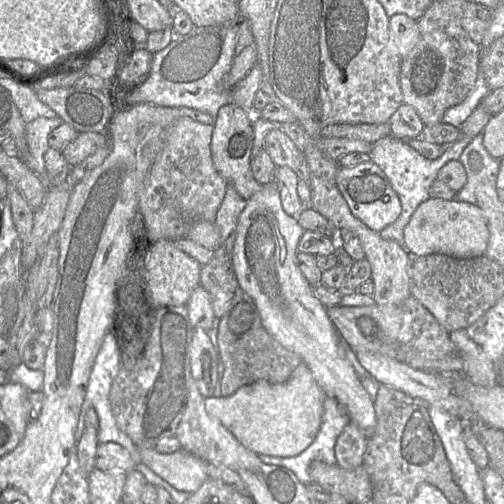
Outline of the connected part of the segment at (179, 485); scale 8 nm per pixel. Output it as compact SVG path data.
M138 448L139 460L176 490L194 493L209 478L207 462L183 449L170 454Z

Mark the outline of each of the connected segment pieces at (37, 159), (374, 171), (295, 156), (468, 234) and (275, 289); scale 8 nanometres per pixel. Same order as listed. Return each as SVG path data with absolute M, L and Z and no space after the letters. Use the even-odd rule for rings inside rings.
M56 116L54 118L39 117L26 123L26 135L28 143L27 167L42 181L47 184L47 172L44 162L44 154L49 148L49 134L62 125L64 121Z
M371 161L354 167L339 168L336 184L352 214L373 231L380 233L402 212L400 199L393 190L389 179L381 168Z
M274 129L267 134L265 149L277 167L291 168L299 180L310 184L310 170L304 153L281 129Z
M429 198L419 205L404 229L406 250L418 256L444 254L460 259L485 256L489 229L483 211L470 203Z
M276 180L263 185L263 188L247 201L246 207L238 218L237 237L231 253L238 286L255 301L261 323L270 336L283 347L300 356L327 397L335 398L348 413L350 422L356 424L366 439L369 439L377 425L374 404L353 366L342 353L339 334L327 315L327 308L315 297L313 286L307 281L297 264L298 244L304 232L297 217L292 217L283 210Z

